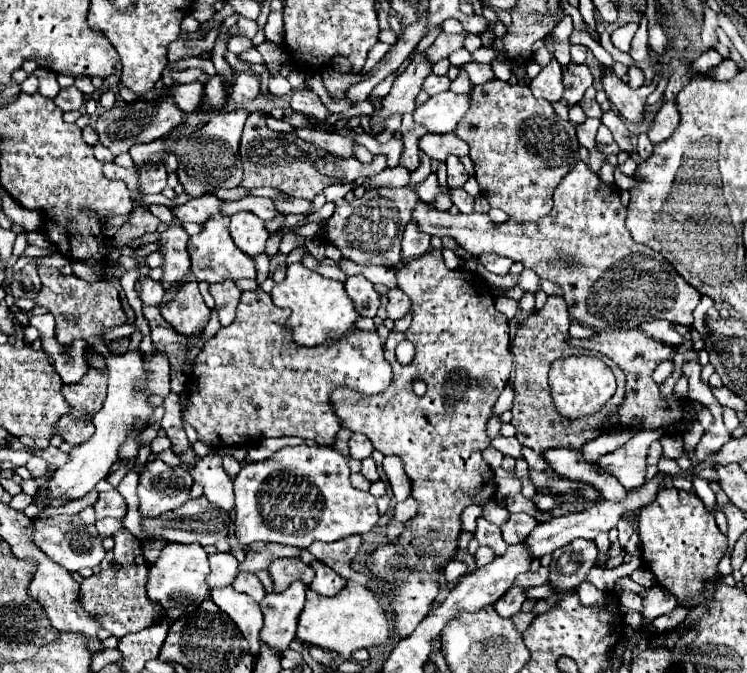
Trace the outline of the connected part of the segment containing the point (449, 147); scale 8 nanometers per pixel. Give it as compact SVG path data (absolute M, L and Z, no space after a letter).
M454 132L448 134L424 134L420 138L420 150L424 150L434 160L446 160L450 154L468 156L470 146L458 138Z

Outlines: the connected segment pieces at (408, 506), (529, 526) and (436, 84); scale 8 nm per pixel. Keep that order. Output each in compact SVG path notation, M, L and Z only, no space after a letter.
M406 498L404 502L400 502L400 504L396 504L396 508L394 508L394 518L398 520L398 522L408 522L408 520L412 520L414 516L416 516L416 508L418 508L418 502L416 502L416 498Z
M510 514L510 518L502 524L502 538L508 544L522 542L536 528L536 524L536 518L528 514Z
M430 74L426 80L424 80L424 90L434 96L434 94L440 94L440 92L448 92L450 90L450 84L452 80L448 76L436 76L436 74Z

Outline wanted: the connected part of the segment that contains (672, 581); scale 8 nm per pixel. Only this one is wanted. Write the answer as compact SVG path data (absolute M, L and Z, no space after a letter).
M662 488L654 502L640 510L638 534L642 540L644 564L654 572L658 586L674 594L678 602L692 598L692 606L700 604L704 582L720 578L716 564L724 556L728 544L728 538L720 534L716 520L704 508L704 502L692 492Z

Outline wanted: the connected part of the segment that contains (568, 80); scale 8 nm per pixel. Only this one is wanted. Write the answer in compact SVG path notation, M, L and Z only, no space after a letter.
M570 62L564 70L564 96L568 104L578 104L586 92L586 88L592 86L592 72L588 64L574 64Z

